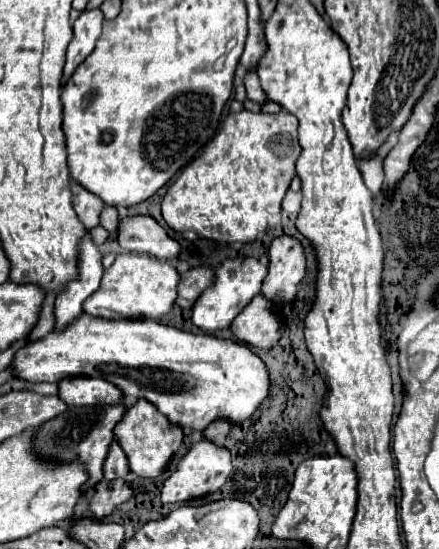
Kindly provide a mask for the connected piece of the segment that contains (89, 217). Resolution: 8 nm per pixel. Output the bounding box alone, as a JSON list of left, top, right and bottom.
[72,182,104,230]

